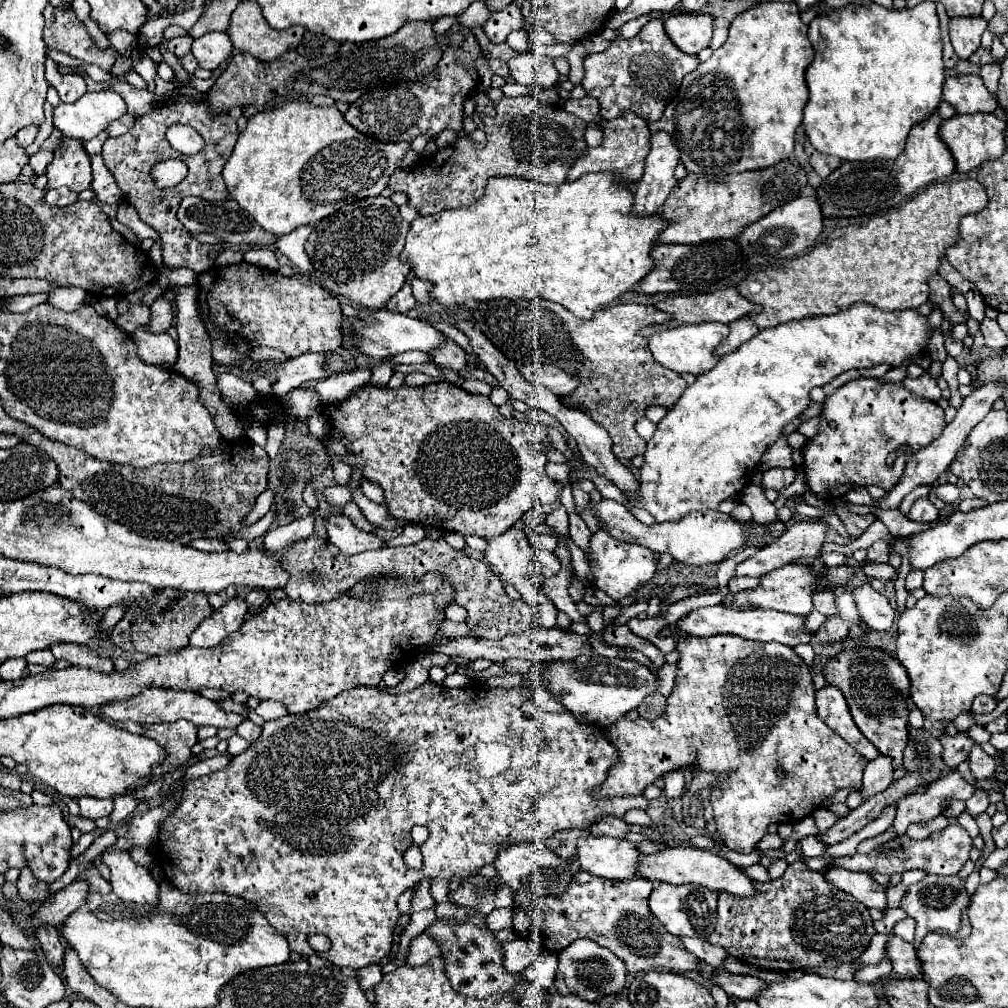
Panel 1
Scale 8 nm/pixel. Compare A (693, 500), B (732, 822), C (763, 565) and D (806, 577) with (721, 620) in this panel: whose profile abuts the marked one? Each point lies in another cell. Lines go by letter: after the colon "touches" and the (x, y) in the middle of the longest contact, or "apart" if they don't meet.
A: apart
B: touches (739, 636)
C: apart
D: touches (780, 611)

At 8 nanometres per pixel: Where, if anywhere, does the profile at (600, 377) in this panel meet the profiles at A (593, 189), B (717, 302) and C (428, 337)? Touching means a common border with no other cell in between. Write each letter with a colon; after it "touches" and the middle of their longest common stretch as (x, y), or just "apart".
A: touches (549, 300)
B: touches (658, 323)
C: apart

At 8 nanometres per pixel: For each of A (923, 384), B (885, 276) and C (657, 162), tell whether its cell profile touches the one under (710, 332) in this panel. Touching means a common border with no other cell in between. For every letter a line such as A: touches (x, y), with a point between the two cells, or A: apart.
A: apart
B: touches (722, 341)
C: apart

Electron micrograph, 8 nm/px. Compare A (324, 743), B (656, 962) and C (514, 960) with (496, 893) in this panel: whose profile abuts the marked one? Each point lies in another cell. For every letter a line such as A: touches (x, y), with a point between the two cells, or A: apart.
A: touches (468, 877)
B: touches (514, 899)
C: apart

